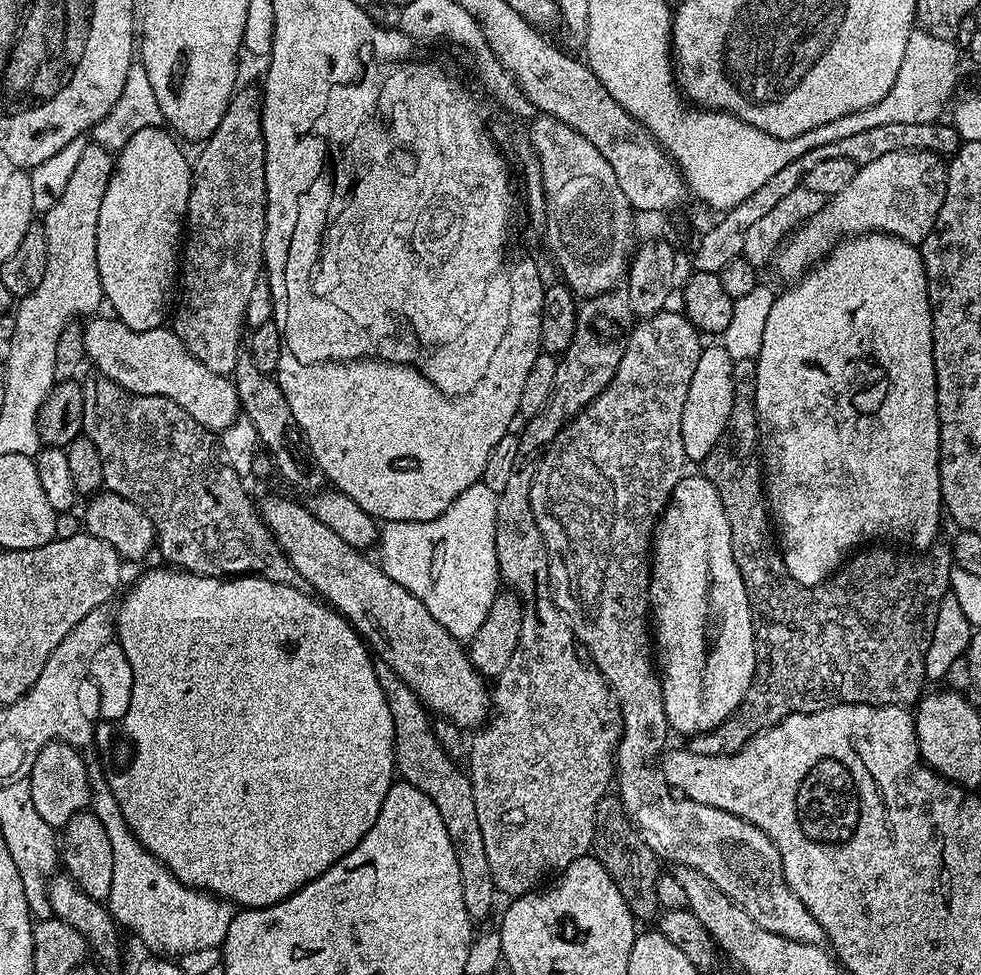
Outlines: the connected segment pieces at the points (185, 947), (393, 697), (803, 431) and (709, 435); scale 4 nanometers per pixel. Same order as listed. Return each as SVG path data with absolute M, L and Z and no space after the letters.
M93 775L91 787L91 815L102 822L106 838L110 838L110 850L114 850L114 882L110 882L106 901L113 921L137 932L141 942L156 951L153 953L167 954L172 958L222 945L226 930L230 930L233 905L219 896L187 888L157 856L140 845L140 840L129 830L124 815L120 813L107 775Z
M384 658L373 659L374 674L378 678L378 686L382 686L382 694L386 694L386 702L390 706L390 718L394 718L394 730L396 731L396 772L401 776L403 783L412 784L434 806L442 806L448 802L446 796L442 796L442 778L447 777L450 770L443 746L436 739L433 721L428 721L429 713L412 688L407 685L399 674L387 664Z
M865 232L841 240L819 264L809 268L802 279L785 288L788 289L782 294L780 292L770 306L761 350L754 357L755 427L758 429L759 451L764 451L762 492L766 497L771 523L775 531L784 535L788 565L791 565L792 572L800 580L813 585L822 583L836 572L853 550L876 542L874 540L879 536L897 536L916 548L928 548L940 532L940 442L936 371L932 357L932 306L928 299L928 275L924 272L919 247L896 236L887 236L884 232Z
M723 346L716 348L705 347L698 358L698 366L694 366L694 378L690 378L690 390L686 394L686 406L682 410L682 446L685 457L689 461L697 460L703 462L717 451L716 443L720 440L724 428L729 427L726 414L726 402L732 396L732 381L730 378L730 368L734 361Z

